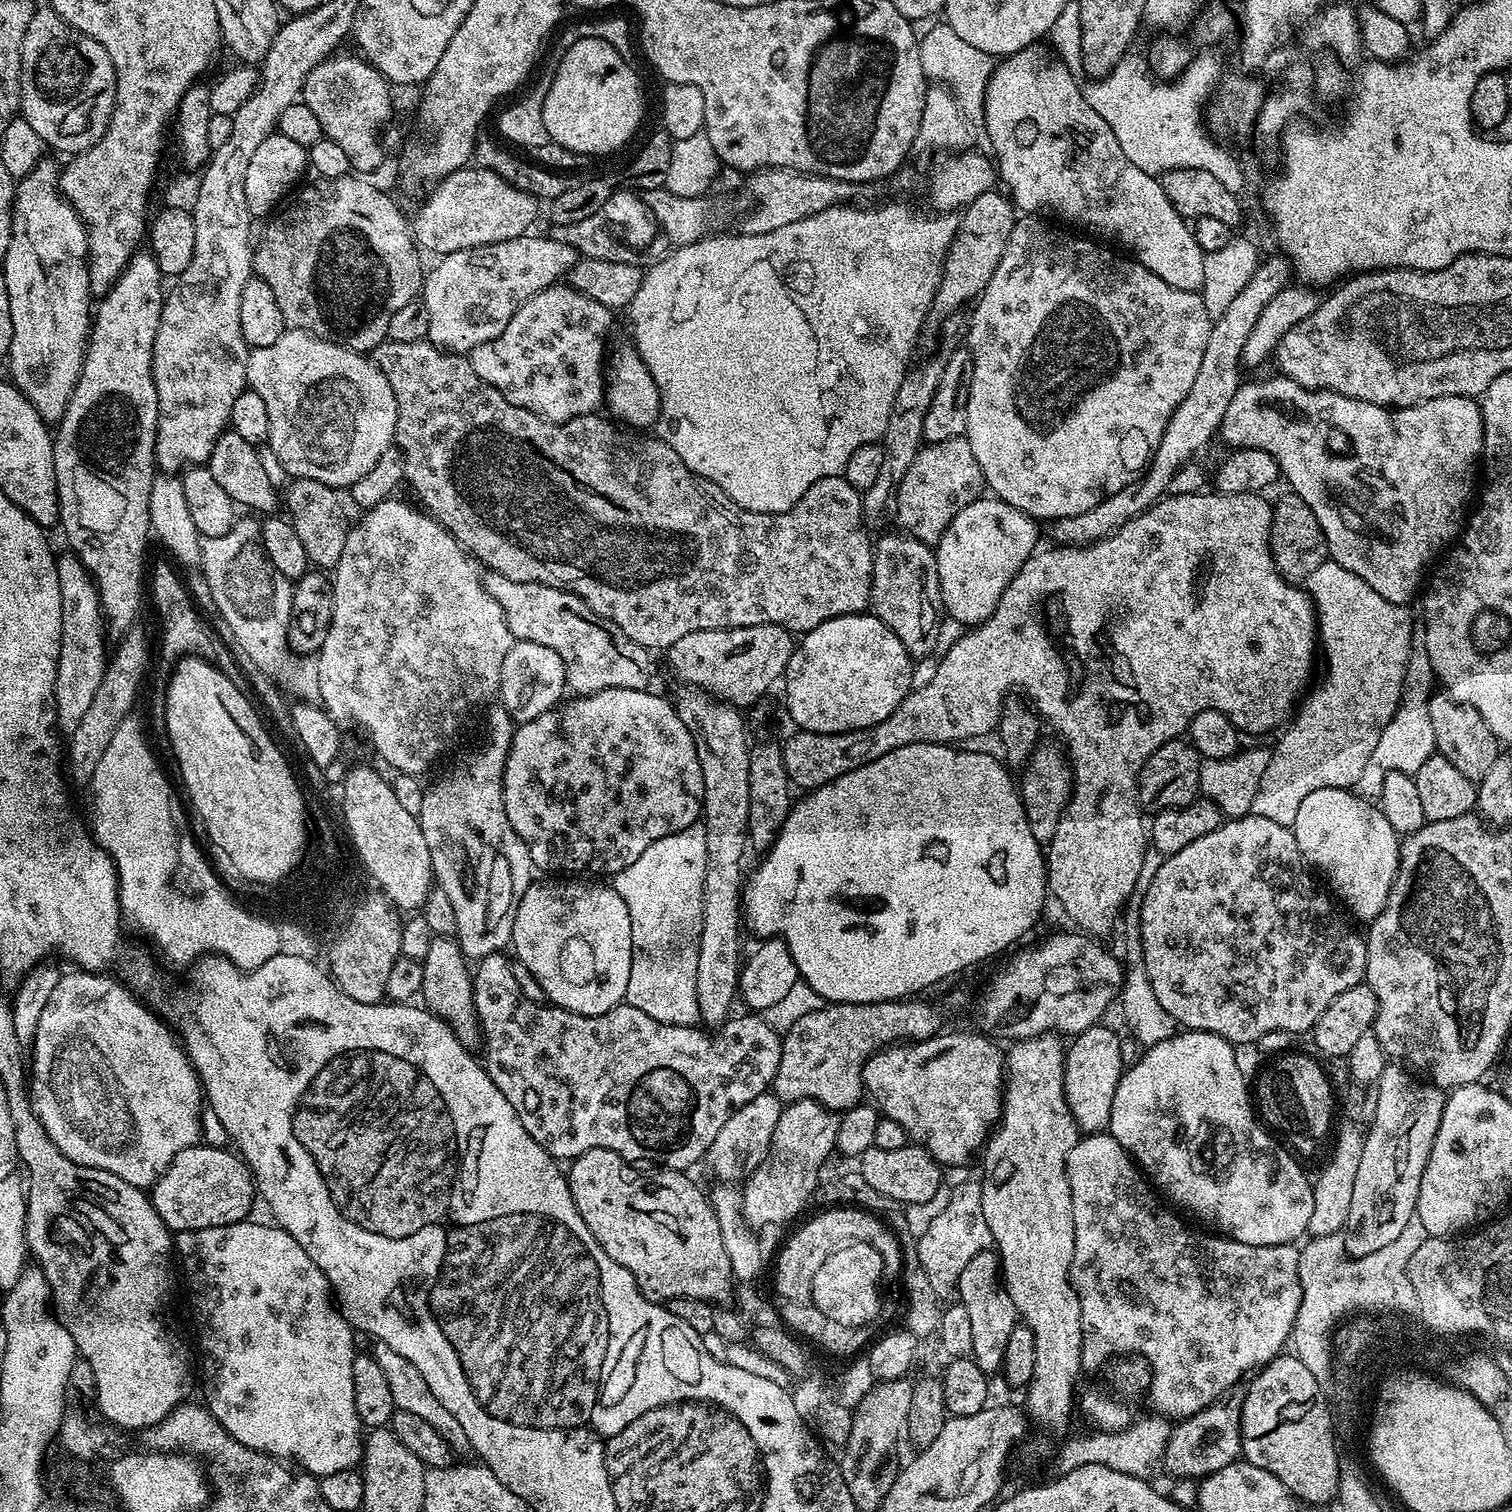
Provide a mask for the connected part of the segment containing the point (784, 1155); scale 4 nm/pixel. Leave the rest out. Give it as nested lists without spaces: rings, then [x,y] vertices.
[[[795,1100],[792,1104],[783,1105],[781,1117],[778,1118],[778,1124],[774,1127],[768,1155],[742,1184],[740,1209],[749,1228],[761,1230],[760,1228],[766,1227],[767,1224],[780,1224],[783,1220],[794,1219],[803,1210],[804,1203],[813,1199],[818,1187],[818,1181],[821,1179],[820,1167],[823,1166],[824,1159],[836,1152],[839,1129],[840,1116],[828,1111],[816,1100]]]

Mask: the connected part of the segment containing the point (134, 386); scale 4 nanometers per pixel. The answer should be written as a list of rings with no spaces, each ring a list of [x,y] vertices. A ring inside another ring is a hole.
[[[137,250],[133,252],[130,262],[122,270],[122,274],[112,283],[110,291],[99,297],[94,308],[94,319],[88,337],[88,346],[84,354],[84,365],[76,383],[74,394],[68,403],[68,409],[54,432],[52,449],[54,450],[54,474],[56,475],[56,493],[60,499],[59,527],[64,527],[64,536],[74,555],[86,566],[92,576],[96,589],[100,591],[100,605],[104,611],[106,628],[109,633],[124,634],[137,623],[136,615],[140,612],[140,599],[146,596],[146,568],[144,572],[144,551],[150,540],[150,494],[152,479],[157,475],[156,467],[156,431],[158,430],[158,390],[154,386],[152,373],[152,355],[154,354],[154,338],[158,338],[158,322],[162,318],[162,306],[166,295],[165,277],[158,270],[158,262],[151,251]]]

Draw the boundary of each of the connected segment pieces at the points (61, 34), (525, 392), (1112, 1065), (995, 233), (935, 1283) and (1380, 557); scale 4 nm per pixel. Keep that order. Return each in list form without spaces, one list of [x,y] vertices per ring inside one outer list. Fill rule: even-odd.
[[[37,7],[30,18],[26,38],[20,47],[20,112],[22,119],[34,126],[34,134],[42,138],[49,149],[57,148],[60,152],[75,154],[84,152],[102,134],[112,117],[116,105],[116,71],[110,54],[94,38],[82,34],[70,22],[66,22],[51,7]]]
[[[564,282],[551,284],[546,290],[542,290],[530,297],[512,315],[510,322],[506,322],[506,330],[502,334],[498,334],[498,338],[494,338],[490,342],[486,342],[474,349],[470,354],[470,359],[474,366],[474,374],[478,374],[478,378],[483,384],[489,384],[498,389],[506,398],[506,402],[510,402],[514,406],[522,406],[522,410],[530,410],[555,424],[564,424],[570,418],[599,413],[606,400],[606,349],[609,347],[608,335],[612,332],[612,316],[614,316],[613,309],[602,306],[602,302],[594,302],[586,293],[578,291],[577,288],[570,288]]]
[[[1103,1023],[1095,1024],[1079,1032],[1067,1045],[1064,1054],[1064,1093],[1074,1122],[1081,1133],[1103,1132],[1110,1122],[1110,1110],[1114,1106],[1114,1090],[1120,1075],[1126,1070],[1124,1052],[1120,1040],[1112,1028],[1104,1028]]]
[[[991,190],[974,198],[971,204],[963,209],[956,226],[956,237],[952,239],[952,245],[948,251],[948,257],[944,259],[944,269],[940,285],[936,291],[936,297],[932,303],[932,312],[940,315],[940,318],[947,318],[952,312],[959,312],[965,306],[971,305],[984,291],[986,282],[994,278],[994,270],[998,270],[998,262],[1002,262],[1002,254],[1006,254],[1006,242],[1010,242],[1010,230],[1014,230],[1018,219],[1017,209],[1011,199],[1003,191]]]
[[[975,1181],[951,1189],[948,1206],[942,1213],[933,1215],[923,1235],[917,1237],[916,1249],[920,1265],[926,1270],[934,1292],[946,1298],[955,1291],[963,1267],[974,1258],[975,1254],[987,1251],[992,1245],[990,1228],[986,1218],[983,1217],[981,1183]]]
[[[1273,374],[1269,380],[1241,383],[1234,398],[1230,398],[1230,407],[1226,410],[1226,418],[1222,418],[1218,436],[1219,439],[1224,439],[1229,444],[1227,447],[1232,450],[1238,448],[1266,450],[1266,454],[1270,454],[1274,462],[1278,462],[1281,477],[1292,483],[1291,491],[1294,495],[1302,498],[1302,502],[1306,502],[1306,506],[1314,510],[1314,518],[1318,518],[1318,524],[1322,526],[1322,532],[1328,543],[1329,557],[1336,560],[1338,566],[1346,566],[1350,574],[1358,574],[1358,578],[1362,578],[1362,582],[1366,582],[1370,590],[1375,590],[1382,598],[1386,598],[1386,602],[1402,605],[1407,605],[1408,600],[1415,598],[1416,591],[1418,591],[1417,596],[1421,591],[1426,580],[1424,567],[1436,555],[1439,557],[1445,551],[1444,544],[1451,545],[1454,538],[1461,535],[1466,523],[1466,513],[1469,511],[1468,499],[1471,498],[1472,491],[1474,496],[1478,488],[1478,465],[1484,455],[1484,419],[1480,413],[1480,404],[1471,396],[1443,396],[1427,400],[1424,404],[1416,404],[1412,408],[1393,410],[1370,402],[1362,402],[1358,398],[1346,398],[1337,392],[1317,392],[1314,388],[1304,388],[1298,382],[1279,374]]]

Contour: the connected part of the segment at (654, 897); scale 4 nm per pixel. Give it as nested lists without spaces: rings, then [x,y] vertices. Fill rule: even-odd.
[[[699,823],[686,826],[686,830],[678,830],[666,838],[658,838],[658,842],[650,842],[646,850],[642,850],[642,855],[638,857],[638,862],[630,862],[626,870],[616,873],[614,877],[614,887],[622,902],[626,902],[626,910],[630,910],[630,922],[634,929],[634,939],[632,941],[632,965],[630,966],[630,986],[626,986],[624,995],[626,1003],[642,1010],[642,1014],[650,1014],[663,1024],[677,1024],[678,1026],[692,1026],[697,1023],[698,1013],[696,1010],[696,946],[698,943],[698,890],[704,886],[704,871],[706,870],[706,838],[703,827]]]

